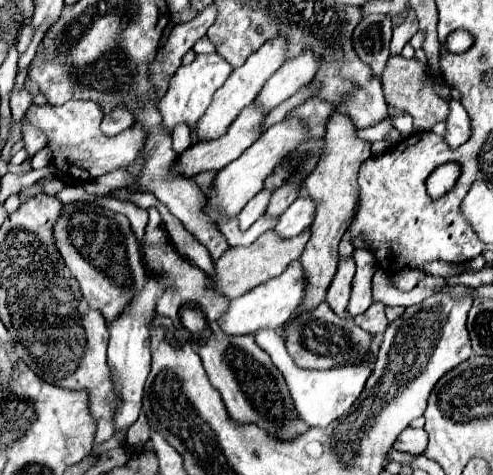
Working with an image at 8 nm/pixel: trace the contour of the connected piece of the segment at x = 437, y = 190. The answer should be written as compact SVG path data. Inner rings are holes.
M445 163L445 165L437 167L437 171L433 171L427 179L427 193L433 199L443 197L447 191L453 189L459 173L461 173L461 169L457 163Z

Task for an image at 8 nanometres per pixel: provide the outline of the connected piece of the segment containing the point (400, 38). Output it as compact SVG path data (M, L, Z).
M409 13L409 15L405 17L405 21L393 29L391 55L401 55L401 49L405 47L405 43L409 43L409 39L411 39L417 31L419 31L419 27L417 27L417 17L415 17L415 13Z

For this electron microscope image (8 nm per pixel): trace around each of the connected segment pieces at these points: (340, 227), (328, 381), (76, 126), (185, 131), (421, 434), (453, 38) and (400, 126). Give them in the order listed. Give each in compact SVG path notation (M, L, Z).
M333 103L333 113L329 115L327 125L325 125L319 163L311 171L311 175L303 181L309 197L317 201L317 213L311 225L311 239L299 259L307 275L307 299L303 301L303 307L299 307L299 311L309 311L311 307L319 305L325 299L325 291L339 263L337 245L343 233L347 231L347 227L351 225L351 219L355 215L355 205L359 201L359 183L357 183L359 165L363 163L363 159L369 159L369 157L371 157L371 143L357 137L357 127L353 119L347 113L343 113L339 105Z
M261 329L261 331L257 331L255 333L255 341L273 359L273 365L283 373L283 377L287 381L287 387L291 391L291 399L295 403L297 415L303 421L307 421L311 427L327 427L331 421L341 417L355 403L355 399L361 395L361 391L365 387L367 377L373 371L373 365L375 365L375 359L377 359L377 349L379 349L379 343L375 341L371 345L369 353L359 363L341 365L341 367L327 369L327 371L309 371L309 369L295 367L295 363L287 355L283 339L279 337L279 333L275 329Z
M67 101L61 107L31 105L25 117L29 119L29 123L47 133L49 147L53 151L53 163L63 175L71 175L77 181L93 181L103 173L119 167L139 171L139 149L143 145L143 131L139 127L129 127L115 137L103 137L103 133L99 131L103 111L93 101Z
M179 124L171 133L173 150L180 155L191 145L190 130L187 124Z
M407 427L407 429L401 431L401 435L399 435L397 441L393 443L393 447L395 447L397 451L421 455L421 453L423 453L423 447L427 447L427 433L425 433L423 429Z
M458 29L441 43L441 47L445 47L445 51L449 51L449 53L461 53L461 51L467 51L471 47L471 43L473 43L473 39L469 32Z
M404 114L396 117L388 117L393 126L401 133L402 139L405 139L414 133L413 131L413 120L408 114Z

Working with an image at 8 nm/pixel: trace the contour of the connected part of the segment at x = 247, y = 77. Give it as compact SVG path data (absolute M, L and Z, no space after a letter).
M283 37L269 39L241 67L237 67L229 75L229 79L223 83L223 87L215 93L205 115L197 121L197 135L201 141L203 139L217 139L219 135L223 135L223 131L227 131L227 127L233 123L233 119L239 115L239 111L259 95L259 91L263 89L267 79L285 63L285 51L287 51L287 39L283 39Z

